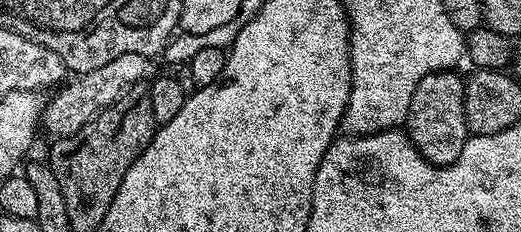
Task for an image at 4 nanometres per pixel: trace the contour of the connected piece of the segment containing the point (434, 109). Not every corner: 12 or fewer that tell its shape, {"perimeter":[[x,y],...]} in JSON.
{"perimeter":[[427,73],[407,134],[433,167],[455,162],[470,136],[465,79]]}

